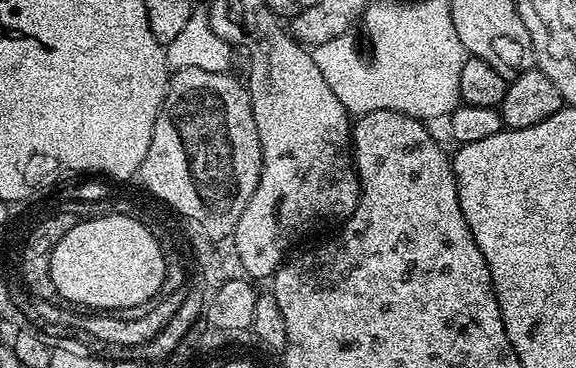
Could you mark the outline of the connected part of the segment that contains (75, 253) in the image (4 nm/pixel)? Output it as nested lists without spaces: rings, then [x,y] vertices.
[[[118,216],[92,217],[79,220],[78,225],[58,243],[51,252],[52,282],[64,302],[94,310],[97,305],[118,305],[122,301],[132,302],[144,300],[155,291],[157,283],[162,281],[162,257],[156,255],[158,245],[154,245],[154,237],[146,233],[142,225],[134,225],[134,221]]]

